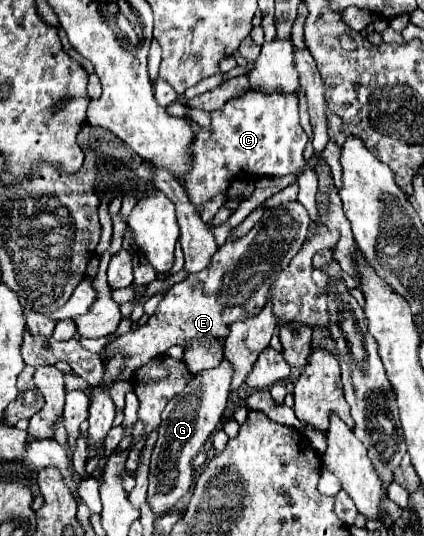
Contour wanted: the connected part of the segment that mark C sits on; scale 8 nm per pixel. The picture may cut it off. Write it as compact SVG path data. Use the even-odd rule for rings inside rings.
M248 90L244 96L230 100L222 110L212 112L212 132L202 130L194 138L194 168L184 182L192 204L206 204L216 192L228 188L228 180L236 174L252 174L252 176L286 176L302 170L304 146L308 136L300 128L298 122L298 98L296 94L262 94L256 90Z

